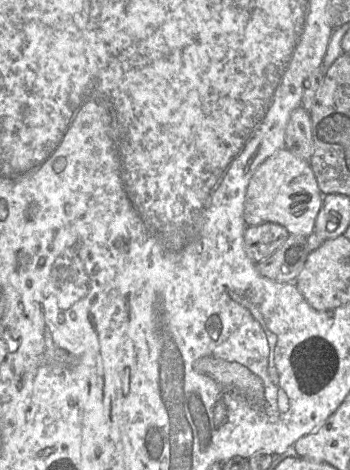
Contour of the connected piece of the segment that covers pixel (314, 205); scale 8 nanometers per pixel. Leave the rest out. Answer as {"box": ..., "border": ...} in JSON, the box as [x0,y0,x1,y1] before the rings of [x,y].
{"box":[244,147,323,236],"border":[[[286,147],[268,157],[250,179],[244,202],[244,220],[248,226],[272,222],[284,226],[290,234],[309,236],[314,232],[315,220],[322,206],[323,194],[319,189],[309,161],[299,158]]]}

